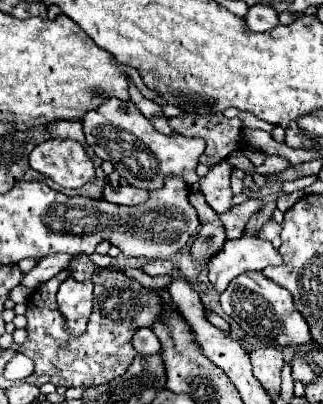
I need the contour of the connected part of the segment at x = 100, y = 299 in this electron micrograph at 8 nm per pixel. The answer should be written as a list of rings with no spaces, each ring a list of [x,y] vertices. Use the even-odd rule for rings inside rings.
[[[84,254],[74,256],[70,270],[62,270],[48,282],[40,284],[28,298],[28,310],[26,310],[28,338],[18,348],[18,352],[34,360],[34,372],[28,378],[24,378],[24,382],[36,386],[52,382],[54,386],[64,386],[64,388],[74,388],[74,386],[88,388],[96,384],[108,384],[110,380],[122,376],[126,368],[132,364],[134,332],[140,328],[152,328],[152,324],[158,322],[162,310],[164,304],[158,300],[158,296],[152,290],[140,286],[136,280],[130,280],[126,274],[112,272],[108,268],[96,272],[88,256]],[[66,278],[74,278],[78,282],[90,280],[94,284],[94,316],[90,316],[88,328],[80,338],[72,338],[68,334],[66,322],[56,306],[56,290]],[[150,298],[152,298],[152,310],[150,310]]]

